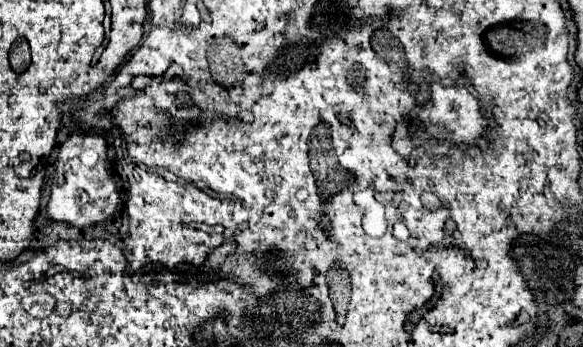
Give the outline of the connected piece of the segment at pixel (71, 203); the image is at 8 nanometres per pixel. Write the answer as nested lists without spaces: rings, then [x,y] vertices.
[[[71,134],[61,144],[51,184],[51,200],[47,204],[49,218],[69,222],[77,228],[85,228],[113,216],[115,206],[119,202],[119,194],[115,190],[113,180],[109,178],[105,158],[105,140],[101,136]]]

